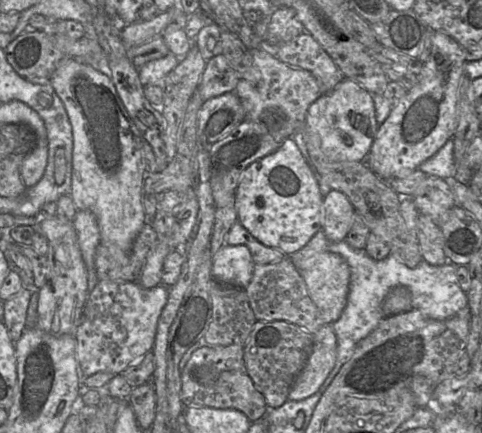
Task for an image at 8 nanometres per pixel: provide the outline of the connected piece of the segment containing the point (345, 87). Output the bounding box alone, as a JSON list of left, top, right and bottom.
[305,79,379,161]

